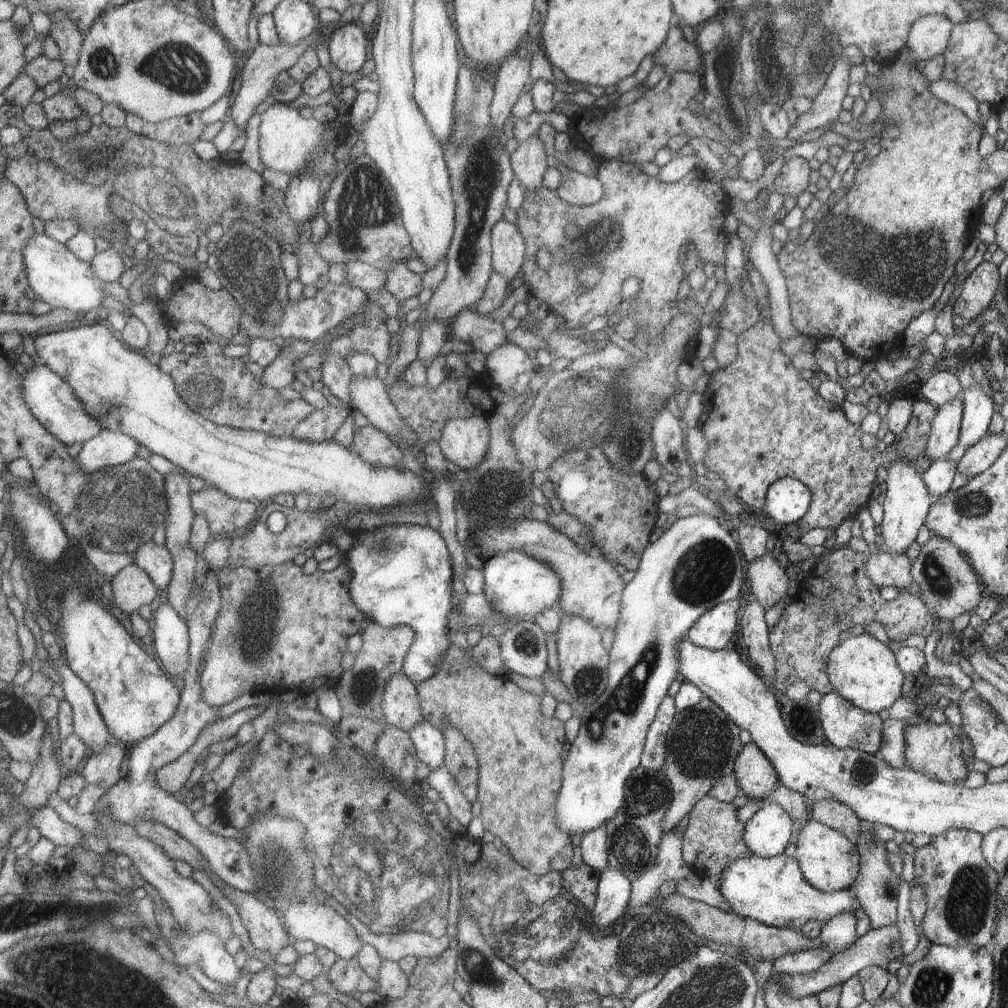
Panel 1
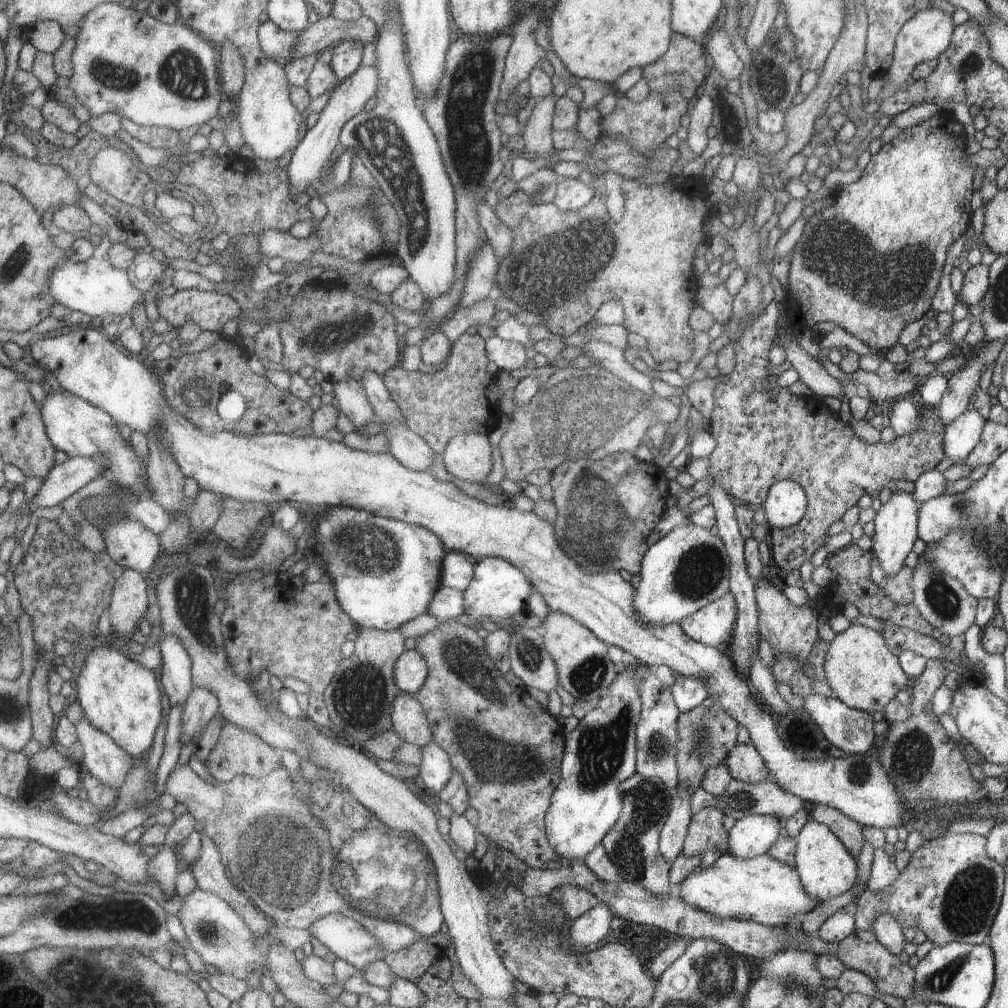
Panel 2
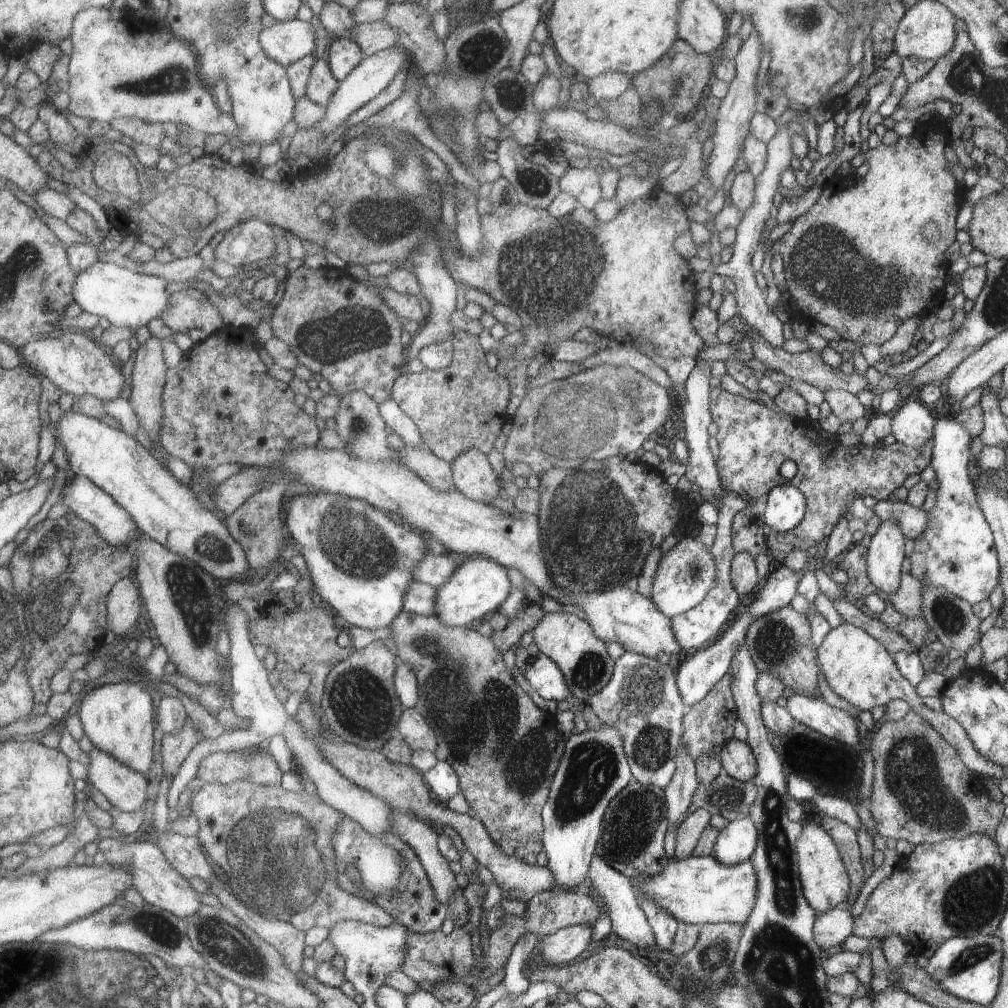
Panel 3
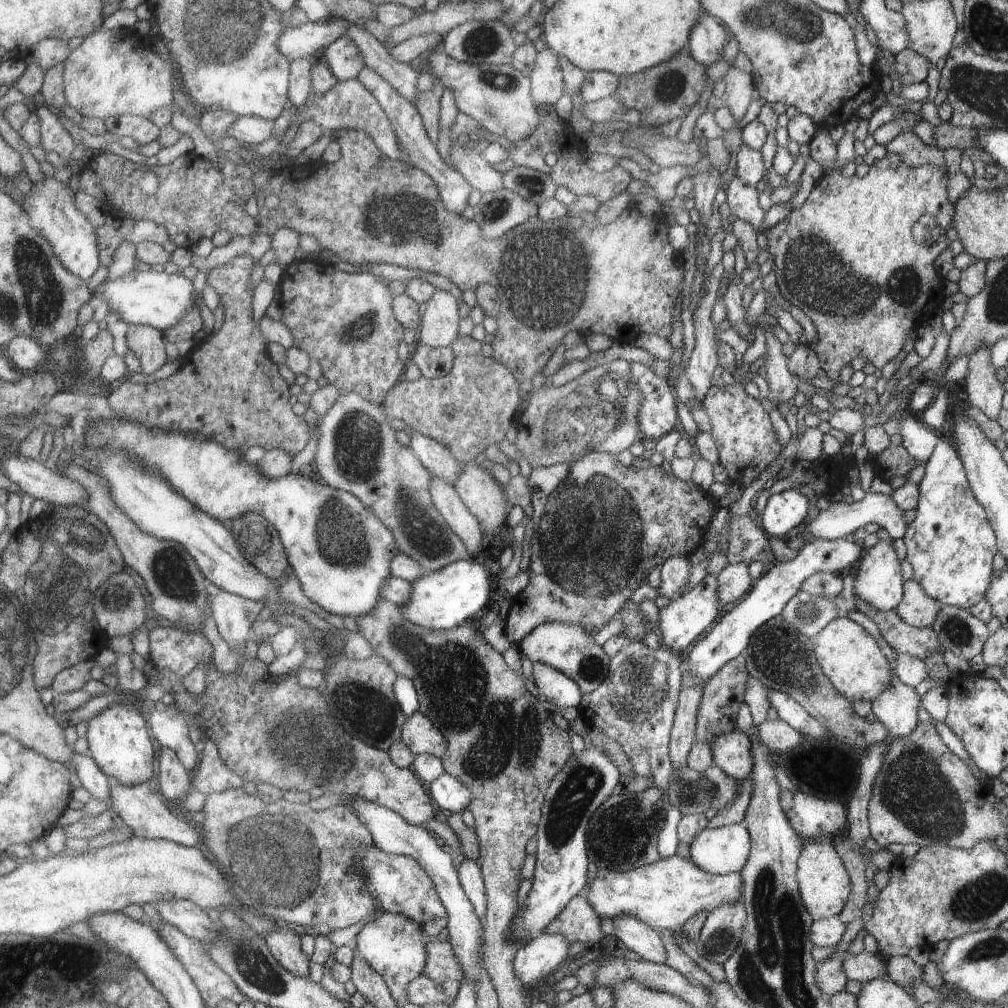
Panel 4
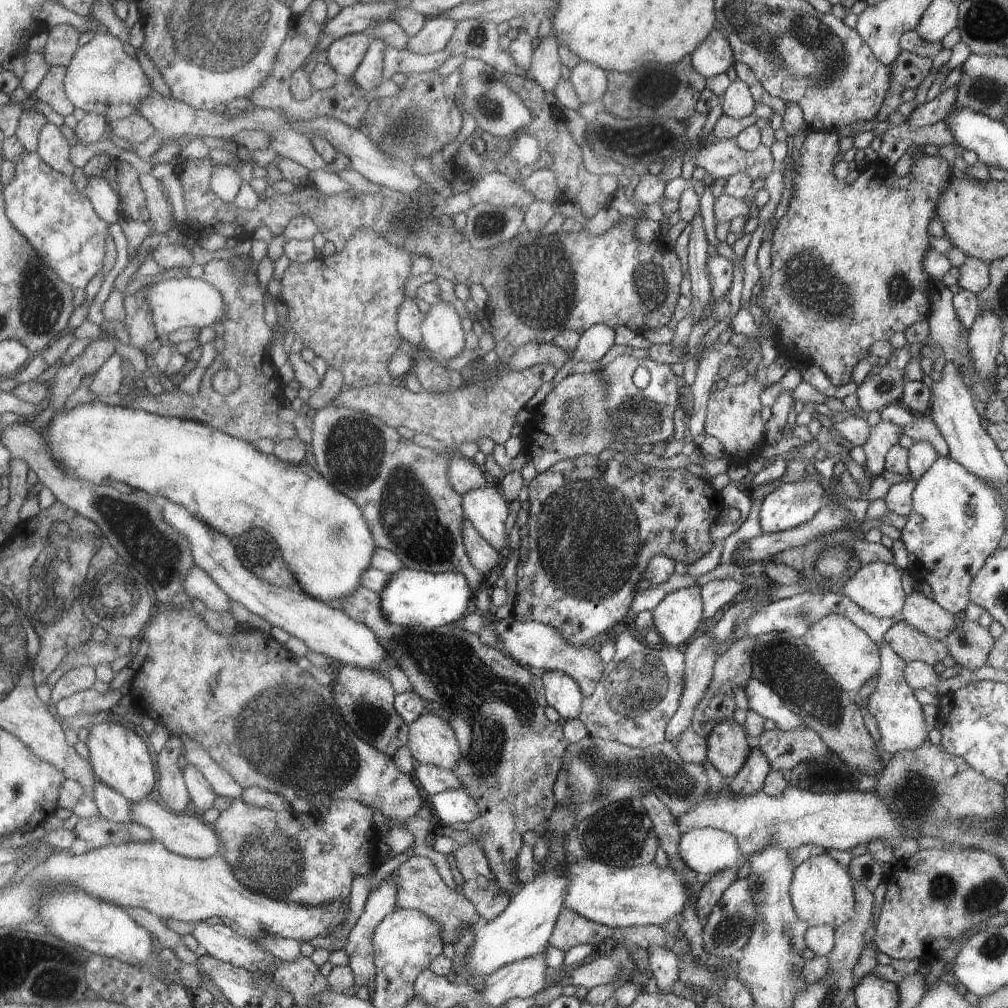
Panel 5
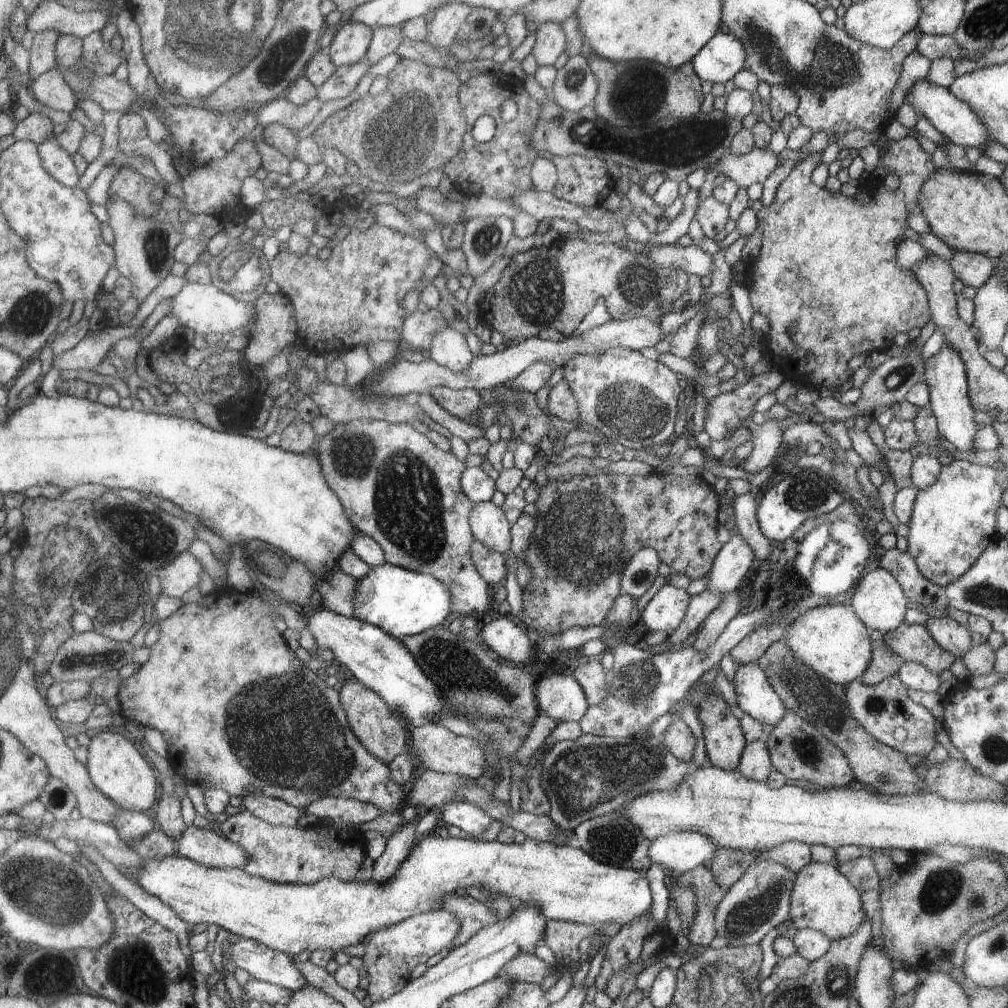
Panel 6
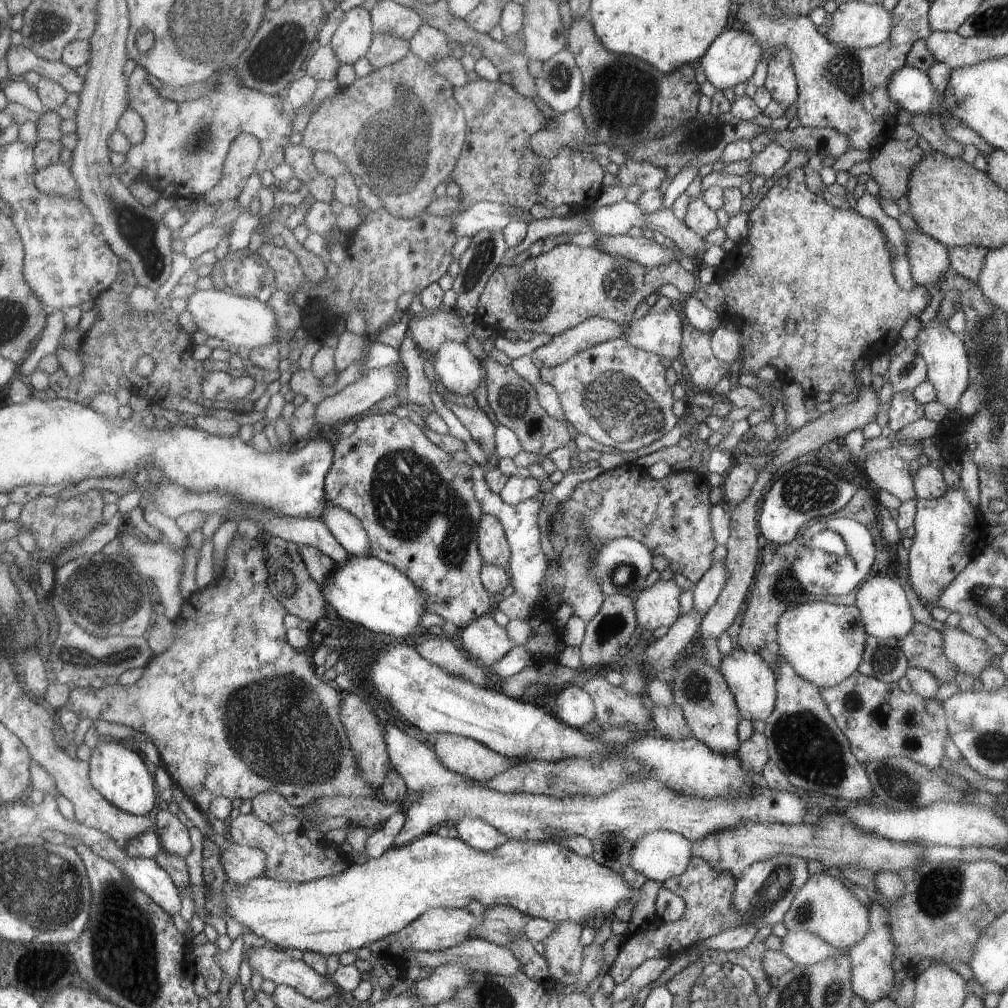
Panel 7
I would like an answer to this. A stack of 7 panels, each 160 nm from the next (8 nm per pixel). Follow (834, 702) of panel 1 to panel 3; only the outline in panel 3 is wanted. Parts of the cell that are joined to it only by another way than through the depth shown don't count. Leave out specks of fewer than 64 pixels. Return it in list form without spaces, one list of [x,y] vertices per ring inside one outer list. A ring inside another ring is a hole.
[[[792,693],[787,698],[786,709],[790,711],[792,718],[795,719],[796,723],[808,726],[812,728],[812,730],[820,732],[820,734],[826,736],[826,738],[834,738],[838,743],[854,746],[858,744],[858,741],[861,739],[862,734],[859,718],[855,719],[848,711],[834,708],[824,700]]]

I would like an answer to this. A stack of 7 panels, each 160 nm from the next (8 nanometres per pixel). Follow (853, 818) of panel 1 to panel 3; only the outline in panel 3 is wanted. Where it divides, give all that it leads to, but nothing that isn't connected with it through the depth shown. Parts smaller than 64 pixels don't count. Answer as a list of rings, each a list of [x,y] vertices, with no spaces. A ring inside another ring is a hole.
[[[826,814],[822,816],[822,827],[834,841],[845,864],[851,884],[845,905],[851,908],[865,883],[865,870],[861,859],[861,848],[857,841],[857,832],[847,823]]]

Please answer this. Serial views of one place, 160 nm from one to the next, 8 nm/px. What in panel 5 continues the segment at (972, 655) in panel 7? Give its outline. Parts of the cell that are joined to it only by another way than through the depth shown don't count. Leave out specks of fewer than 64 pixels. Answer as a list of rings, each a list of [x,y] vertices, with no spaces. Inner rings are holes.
[[[918,592],[907,596],[900,615],[910,626],[916,627],[916,630],[944,643],[957,622],[955,615]]]

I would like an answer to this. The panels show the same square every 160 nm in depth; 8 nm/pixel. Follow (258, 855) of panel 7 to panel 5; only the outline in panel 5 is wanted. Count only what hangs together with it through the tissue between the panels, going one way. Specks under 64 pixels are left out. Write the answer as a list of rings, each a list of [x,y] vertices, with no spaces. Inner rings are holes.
[[[144,799],[131,805],[133,806],[133,822],[141,824],[148,828],[150,832],[153,832],[155,840],[163,843],[169,851],[191,859],[207,859],[222,854],[223,848],[219,836],[210,826],[204,824],[198,818],[196,812],[192,815],[180,815],[163,806],[159,806],[156,802],[149,799]]]

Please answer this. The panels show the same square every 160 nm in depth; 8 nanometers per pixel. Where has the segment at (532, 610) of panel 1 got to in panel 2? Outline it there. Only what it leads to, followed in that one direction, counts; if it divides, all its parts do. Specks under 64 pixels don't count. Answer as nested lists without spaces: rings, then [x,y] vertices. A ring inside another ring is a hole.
[[[484,557],[475,562],[472,580],[463,590],[464,618],[467,616],[470,616],[470,620],[486,618],[507,625],[514,614],[526,613],[526,602],[527,598],[531,597],[532,589],[534,587],[527,576],[511,562],[496,557]]]

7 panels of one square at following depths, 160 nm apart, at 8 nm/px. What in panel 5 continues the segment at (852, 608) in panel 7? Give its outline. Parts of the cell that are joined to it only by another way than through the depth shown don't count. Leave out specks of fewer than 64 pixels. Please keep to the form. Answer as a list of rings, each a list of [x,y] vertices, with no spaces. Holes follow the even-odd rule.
[[[841,614],[824,615],[806,631],[802,639],[828,676],[850,694],[856,693],[872,677],[875,678],[879,671],[881,658],[877,644],[866,631]]]

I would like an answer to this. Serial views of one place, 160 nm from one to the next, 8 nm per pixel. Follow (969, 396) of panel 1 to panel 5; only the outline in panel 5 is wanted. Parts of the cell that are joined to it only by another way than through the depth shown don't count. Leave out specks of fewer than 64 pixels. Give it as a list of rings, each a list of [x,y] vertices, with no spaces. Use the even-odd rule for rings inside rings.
[[[938,457],[917,480],[912,495],[912,512],[901,530],[914,570],[932,588],[933,600],[956,615],[970,604],[969,586],[986,559],[999,547],[1007,512],[999,503],[992,483],[966,470],[953,458]]]

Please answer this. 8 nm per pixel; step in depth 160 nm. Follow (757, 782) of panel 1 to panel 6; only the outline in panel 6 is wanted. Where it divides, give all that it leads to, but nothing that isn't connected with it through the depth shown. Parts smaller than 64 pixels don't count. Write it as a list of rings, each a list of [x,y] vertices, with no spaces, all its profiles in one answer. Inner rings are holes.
[[[694,681],[691,688],[687,690],[687,700],[690,704],[696,705],[697,717],[702,725],[702,734],[707,750],[708,758],[714,767],[720,767],[722,770],[733,771],[739,765],[743,756],[743,750],[747,746],[740,721],[732,713],[732,708],[722,694],[713,691],[714,685],[711,683],[699,683]]]

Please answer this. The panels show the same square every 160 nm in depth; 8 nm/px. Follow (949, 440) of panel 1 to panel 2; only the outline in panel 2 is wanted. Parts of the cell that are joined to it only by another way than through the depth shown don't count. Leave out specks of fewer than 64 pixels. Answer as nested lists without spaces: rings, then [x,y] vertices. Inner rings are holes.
[[[1003,339],[989,342],[974,357],[968,357],[960,370],[948,376],[948,388],[936,407],[944,426],[968,410],[969,400],[979,386],[982,372],[987,366],[995,364],[1004,343]]]

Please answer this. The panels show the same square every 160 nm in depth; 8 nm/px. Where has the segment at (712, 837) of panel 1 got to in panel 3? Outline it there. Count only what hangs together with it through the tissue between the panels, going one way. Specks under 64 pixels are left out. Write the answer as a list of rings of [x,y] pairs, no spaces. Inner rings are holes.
[[[702,808],[696,809],[683,820],[677,828],[674,858],[685,859],[693,855],[703,830],[709,825],[710,817],[711,814]]]

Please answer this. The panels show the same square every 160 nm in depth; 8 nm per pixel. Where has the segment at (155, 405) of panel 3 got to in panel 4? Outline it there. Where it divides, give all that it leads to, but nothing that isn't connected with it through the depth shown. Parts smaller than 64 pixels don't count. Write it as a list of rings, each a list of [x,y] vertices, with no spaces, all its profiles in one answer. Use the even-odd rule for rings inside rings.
[[[130,324],[125,338],[128,341],[129,350],[138,358],[141,373],[154,374],[167,363],[168,341],[164,332],[152,326]]]

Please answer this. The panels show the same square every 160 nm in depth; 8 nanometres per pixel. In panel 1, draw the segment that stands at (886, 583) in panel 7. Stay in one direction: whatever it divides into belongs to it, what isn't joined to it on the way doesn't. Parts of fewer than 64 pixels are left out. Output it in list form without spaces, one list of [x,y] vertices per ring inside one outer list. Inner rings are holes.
[[[897,459],[887,470],[888,479],[885,482],[883,522],[880,523],[881,535],[884,538],[882,549],[891,555],[904,555],[916,540],[918,530],[926,523],[927,514],[934,502],[922,475],[907,459]]]

